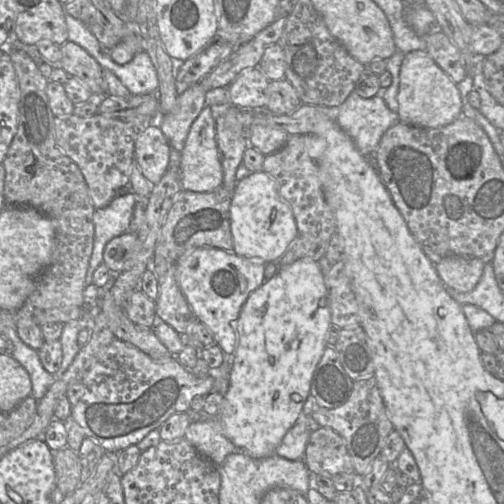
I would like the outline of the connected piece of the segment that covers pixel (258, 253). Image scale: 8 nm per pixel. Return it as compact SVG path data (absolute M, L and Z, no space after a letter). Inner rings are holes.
M262 170L251 172L236 182L229 207L229 218L232 251L254 263L267 264L279 260L298 237L291 207L280 196L275 180Z

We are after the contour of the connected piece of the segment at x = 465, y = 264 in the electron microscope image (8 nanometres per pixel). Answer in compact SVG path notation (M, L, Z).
M448 256L435 264L435 270L445 287L467 293L479 282L484 265L478 258Z

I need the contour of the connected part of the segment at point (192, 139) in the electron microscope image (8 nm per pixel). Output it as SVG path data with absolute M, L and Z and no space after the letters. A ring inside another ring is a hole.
M207 105L203 107L189 129L181 152L179 170L182 190L208 192L222 186L223 170L216 142L215 119Z

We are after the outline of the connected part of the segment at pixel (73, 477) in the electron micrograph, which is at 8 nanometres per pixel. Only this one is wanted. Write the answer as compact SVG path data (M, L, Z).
M67 445L52 451L56 476L56 489L64 495L73 492L80 483L79 459L77 452Z

